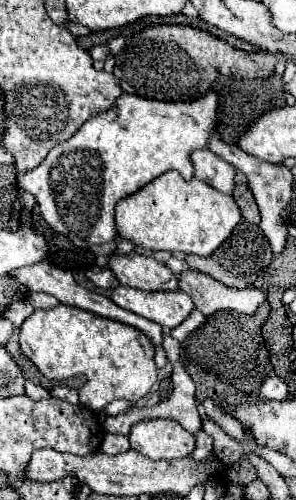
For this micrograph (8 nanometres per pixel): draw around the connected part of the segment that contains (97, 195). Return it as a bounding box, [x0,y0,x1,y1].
[19,92,217,248]

